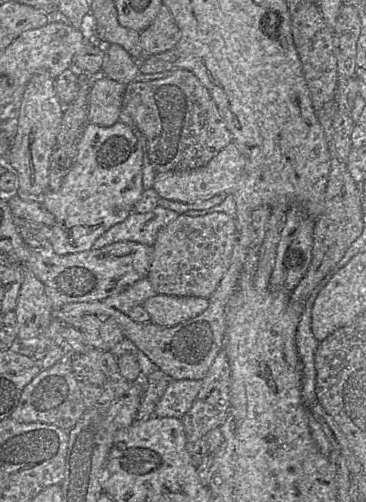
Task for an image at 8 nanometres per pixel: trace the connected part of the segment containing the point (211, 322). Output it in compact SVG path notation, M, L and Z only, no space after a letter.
M236 230L236 242L233 248L230 265L216 290L208 297L209 304L207 309L200 315L172 327L159 326L152 323L150 320L143 323L134 322L128 315L113 307L107 306L102 301L88 301L65 304L58 311L55 311L54 317L61 320L61 322L66 326L79 329L82 319L85 315L94 315L100 319L113 319L118 323L125 337L130 339L130 341L157 366L158 370L166 374L170 378L170 380L202 380L207 374L218 352L223 349L222 339L225 330L225 306L238 283L240 272L244 265L247 254L248 248L238 242L238 233Z

